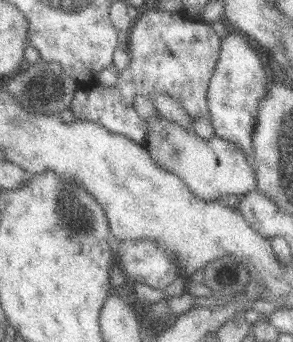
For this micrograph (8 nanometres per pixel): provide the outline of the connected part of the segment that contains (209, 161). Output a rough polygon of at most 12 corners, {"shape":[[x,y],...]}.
{"shape":[[156,115],[142,145],[203,201],[255,188],[248,157]]}

